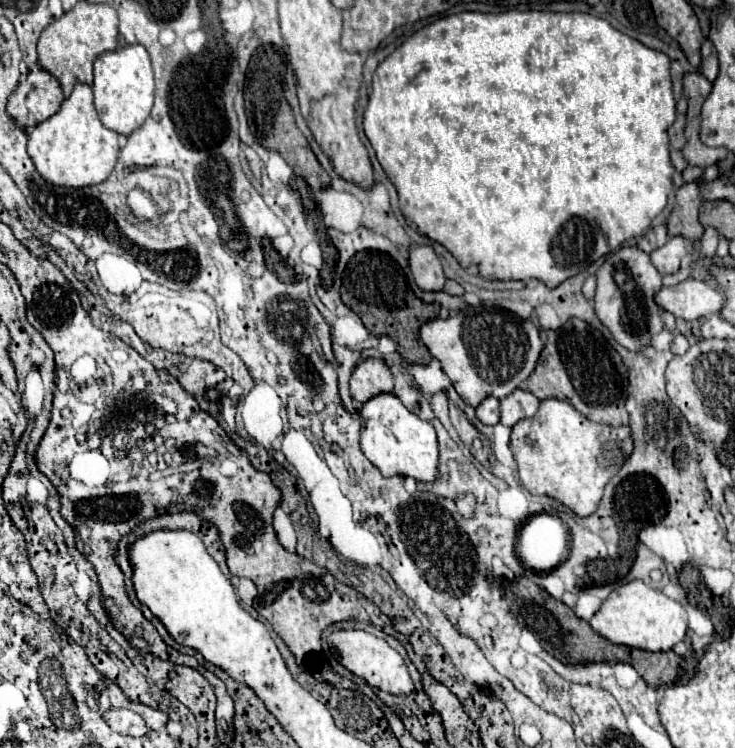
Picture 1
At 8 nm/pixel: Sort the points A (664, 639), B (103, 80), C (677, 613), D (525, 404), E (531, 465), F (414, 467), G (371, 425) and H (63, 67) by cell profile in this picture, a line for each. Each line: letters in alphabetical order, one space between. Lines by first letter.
A C
B
D
E
F G
H

